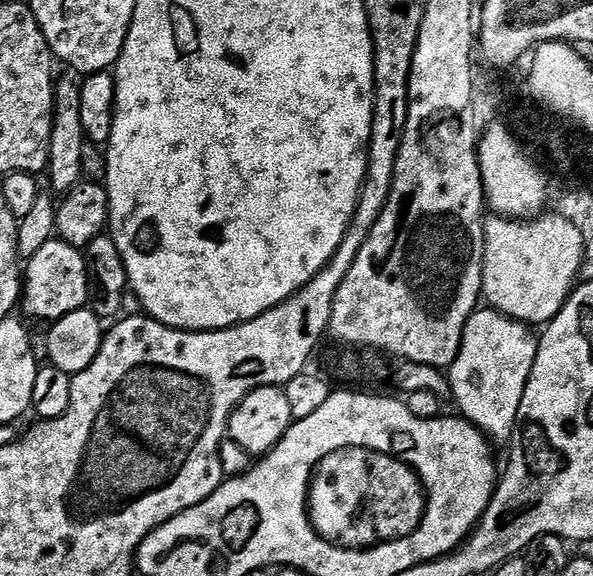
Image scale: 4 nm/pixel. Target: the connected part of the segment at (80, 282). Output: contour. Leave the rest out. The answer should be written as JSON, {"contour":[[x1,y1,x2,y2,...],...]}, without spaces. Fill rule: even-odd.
{"contour":[[53,238,42,246,42,250,38,250,38,254,27,257,22,275,22,308,40,320,55,322,89,303,88,263,84,260,83,251,70,246,65,240]]}

